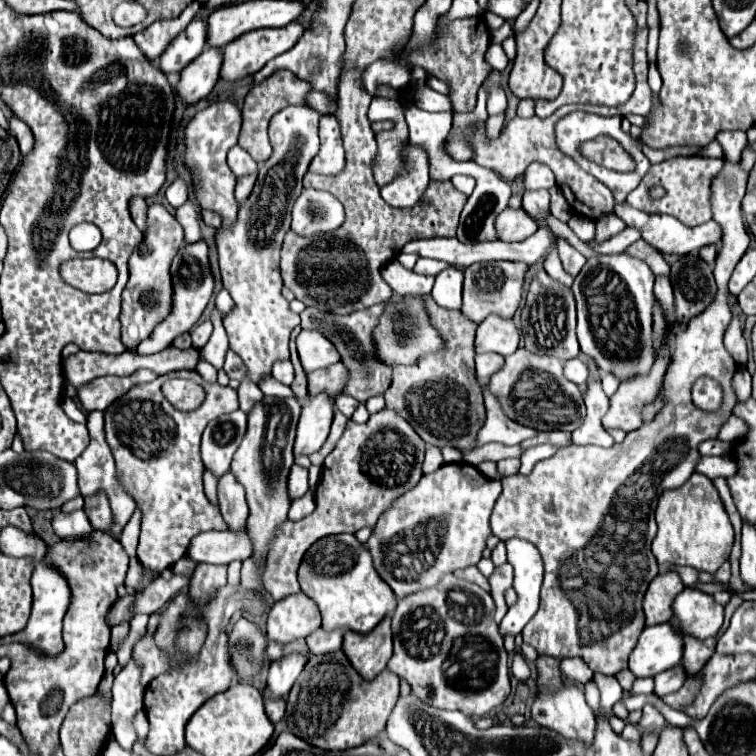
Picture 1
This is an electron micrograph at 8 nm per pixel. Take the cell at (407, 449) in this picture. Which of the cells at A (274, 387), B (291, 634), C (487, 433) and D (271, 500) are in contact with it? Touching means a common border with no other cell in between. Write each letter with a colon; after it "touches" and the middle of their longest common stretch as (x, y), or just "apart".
A: apart
B: touches (285, 596)
C: apart
D: touches (270, 547)

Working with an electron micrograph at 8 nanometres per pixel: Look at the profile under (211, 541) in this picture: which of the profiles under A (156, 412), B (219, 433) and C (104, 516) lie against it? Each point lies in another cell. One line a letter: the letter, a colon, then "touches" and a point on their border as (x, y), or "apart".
A: touches (200, 533)
B: apart
C: apart

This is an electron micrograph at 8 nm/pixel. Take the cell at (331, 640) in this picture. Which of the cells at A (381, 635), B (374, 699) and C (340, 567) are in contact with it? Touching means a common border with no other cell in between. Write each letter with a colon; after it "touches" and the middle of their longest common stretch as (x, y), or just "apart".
A: touches (342, 639)
B: touches (324, 654)
C: touches (332, 629)

